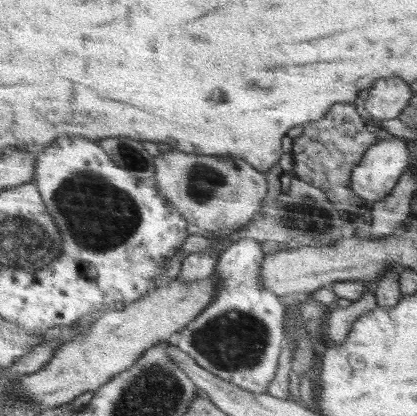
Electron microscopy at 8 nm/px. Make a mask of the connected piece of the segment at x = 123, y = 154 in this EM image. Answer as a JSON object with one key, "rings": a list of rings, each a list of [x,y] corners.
{"rings":[[[113,138],[102,139],[99,141],[104,149],[115,162],[122,167],[130,169],[135,176],[145,180],[157,175],[157,166],[155,166],[155,156],[151,156],[145,148],[143,142],[134,138]]]}

